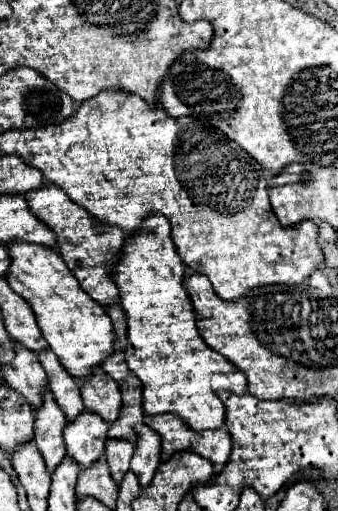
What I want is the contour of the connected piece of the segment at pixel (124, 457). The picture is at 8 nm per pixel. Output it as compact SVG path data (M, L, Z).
M107 439L107 463L111 469L111 477L115 483L121 483L125 473L129 471L129 461L133 457L133 445L129 441L119 441L119 439Z

